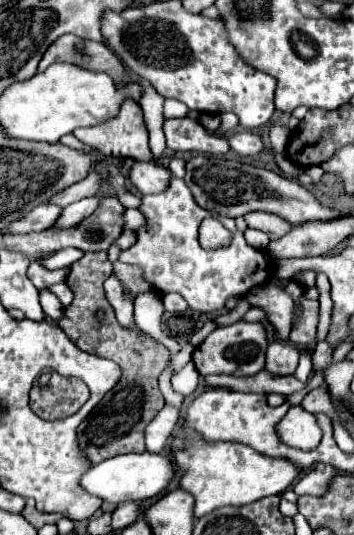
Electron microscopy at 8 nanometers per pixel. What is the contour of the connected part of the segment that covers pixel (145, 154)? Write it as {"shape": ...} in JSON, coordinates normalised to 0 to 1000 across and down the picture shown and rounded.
{"shape":[[[370,183],[347,187],[347,198],[336,202],[336,213],[319,224],[285,228],[280,236],[257,239],[223,239],[206,247],[229,265],[263,273],[302,295],[373,295],[387,301],[421,301],[429,297],[427,280],[421,280],[421,250],[410,224],[404,224],[404,206],[393,206],[393,194]]]}

